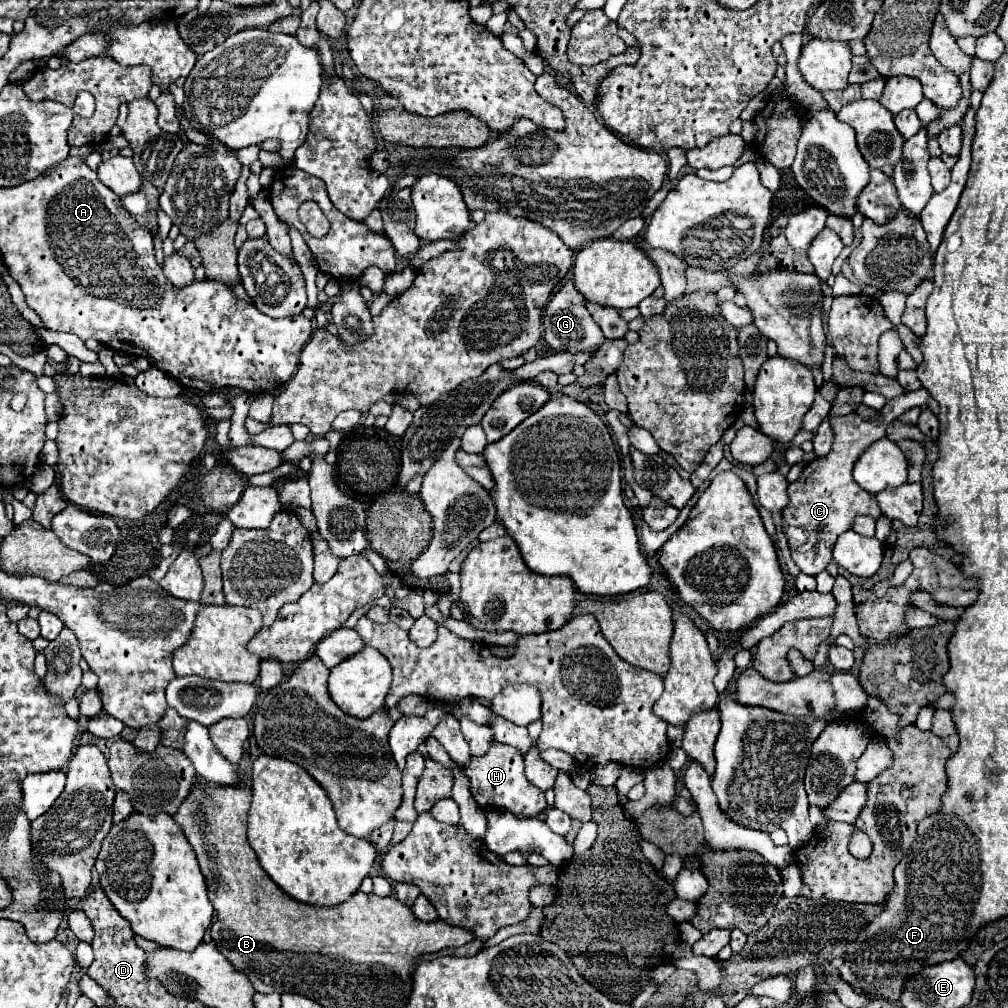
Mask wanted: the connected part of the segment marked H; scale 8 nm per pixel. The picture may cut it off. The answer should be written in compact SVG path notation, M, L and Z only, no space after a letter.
M495 742L495 746L491 746L491 750L485 756L471 760L471 764L465 768L465 774L471 780L471 794L475 796L477 804L485 810L505 808L509 812L515 812L517 816L531 818L539 816L547 808L543 790L539 790L525 778L523 756L517 750L511 750L511 746Z

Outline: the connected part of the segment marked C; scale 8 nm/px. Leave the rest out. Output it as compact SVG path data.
M915 390L901 394L897 398L887 400L883 410L877 412L875 420L863 420L855 412L847 416L829 416L831 428L833 428L833 446L831 452L823 458L815 458L809 462L799 480L789 484L789 504L783 510L783 532L789 540L791 548L791 558L799 566L801 572L809 576L817 576L827 568L831 562L831 550L839 534L851 528L853 518L859 514L867 514L873 518L881 516L881 508L875 500L875 494L863 490L855 480L853 480L853 464L857 458L863 454L867 446L871 446L875 440L885 436L885 428L903 412L915 406L923 406L931 396L925 390Z

